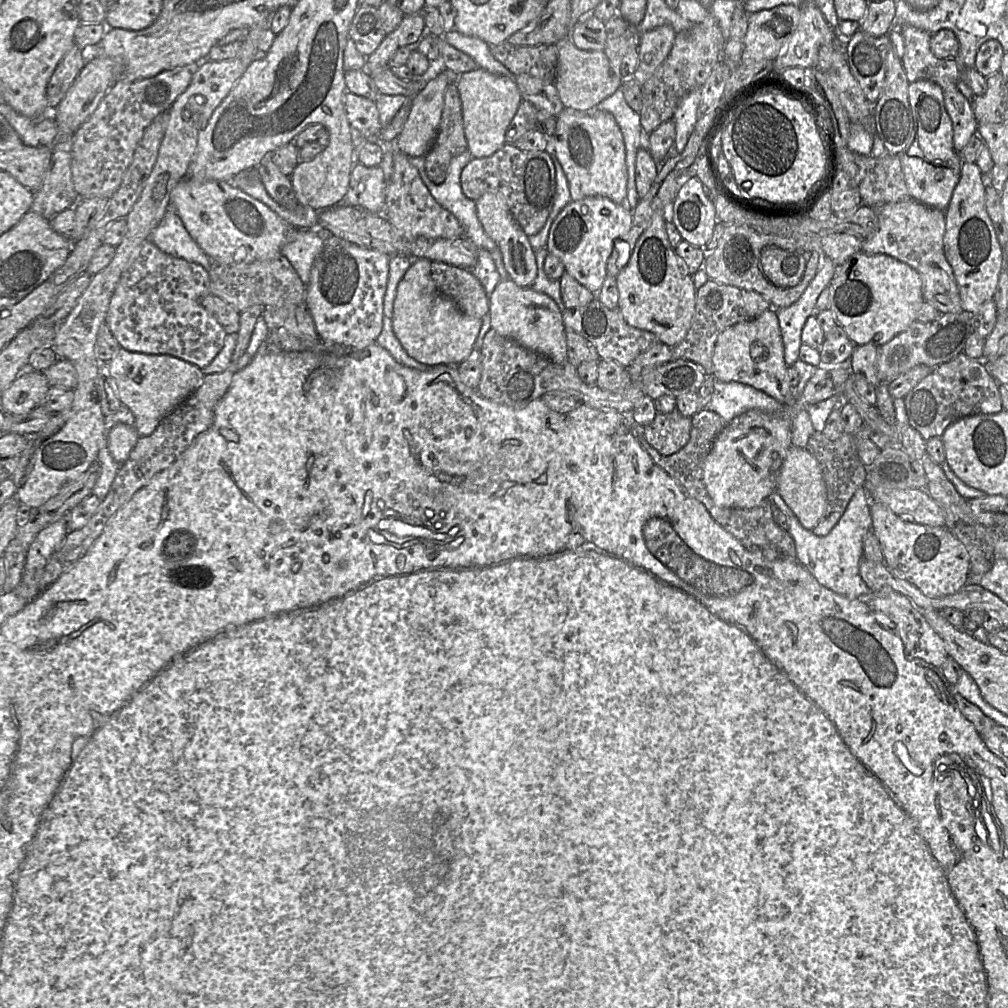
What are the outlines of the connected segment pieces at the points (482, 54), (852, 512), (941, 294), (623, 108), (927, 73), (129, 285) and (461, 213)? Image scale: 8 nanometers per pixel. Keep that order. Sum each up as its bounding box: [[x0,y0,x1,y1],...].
[[443,28,516,77],[787,487,872,599],[861,199,961,314],[596,89,647,211],[892,25,987,96],[106,239,226,369],[408,150,508,280]]

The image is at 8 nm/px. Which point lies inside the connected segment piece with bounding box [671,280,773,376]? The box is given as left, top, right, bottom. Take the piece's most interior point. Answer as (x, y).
(718, 306)

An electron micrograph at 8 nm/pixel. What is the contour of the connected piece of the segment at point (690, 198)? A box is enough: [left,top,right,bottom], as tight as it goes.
[672,176,717,247]

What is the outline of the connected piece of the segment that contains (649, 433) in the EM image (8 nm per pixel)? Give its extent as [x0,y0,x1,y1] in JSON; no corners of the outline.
[645,408,692,456]

